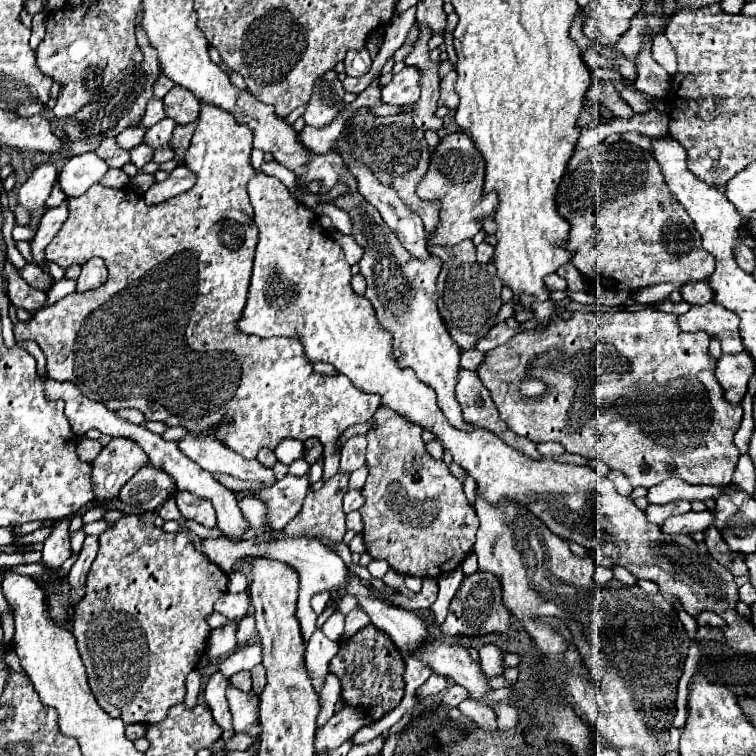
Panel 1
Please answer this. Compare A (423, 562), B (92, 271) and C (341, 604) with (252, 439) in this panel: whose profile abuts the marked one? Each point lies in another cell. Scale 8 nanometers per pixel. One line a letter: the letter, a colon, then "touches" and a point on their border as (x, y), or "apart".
A: touches (373, 413)
B: touches (107, 272)
C: apart

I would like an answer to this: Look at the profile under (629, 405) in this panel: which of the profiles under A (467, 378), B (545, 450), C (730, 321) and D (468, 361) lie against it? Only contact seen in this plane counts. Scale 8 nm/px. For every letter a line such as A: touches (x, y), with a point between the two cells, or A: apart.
A: touches (491, 399)
B: touches (555, 442)
C: touches (691, 332)
D: touches (480, 362)

